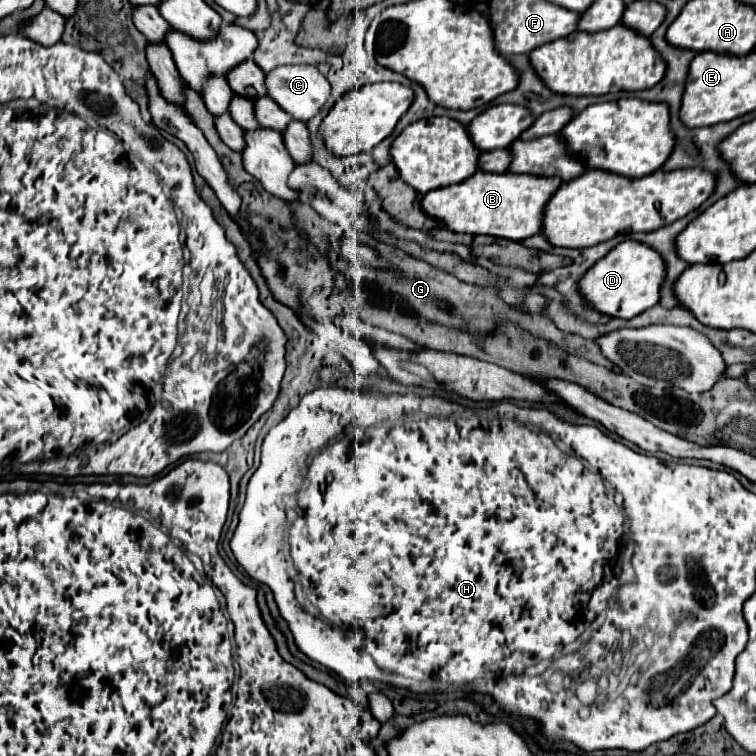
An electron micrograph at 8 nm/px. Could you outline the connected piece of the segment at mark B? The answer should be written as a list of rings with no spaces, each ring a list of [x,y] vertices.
[[[478,171],[462,185],[434,189],[420,199],[420,207],[434,219],[442,221],[446,229],[470,235],[494,235],[512,241],[524,241],[542,231],[542,213],[546,201],[558,191],[562,181],[558,177],[534,177],[516,173],[486,173]]]

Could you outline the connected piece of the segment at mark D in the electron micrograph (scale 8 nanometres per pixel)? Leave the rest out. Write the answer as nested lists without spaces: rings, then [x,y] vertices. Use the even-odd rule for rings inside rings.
[[[624,241],[600,259],[580,281],[580,291],[600,313],[632,319],[660,303],[660,291],[666,281],[666,261],[656,249],[640,241]]]

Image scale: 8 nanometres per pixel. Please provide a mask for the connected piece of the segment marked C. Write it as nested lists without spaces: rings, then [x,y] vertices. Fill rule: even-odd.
[[[312,65],[276,67],[274,71],[266,73],[266,89],[268,89],[270,99],[274,99],[288,115],[292,115],[294,119],[298,119],[302,123],[308,123],[314,115],[318,115],[322,111],[322,107],[326,105],[330,91],[332,91],[328,79]]]

